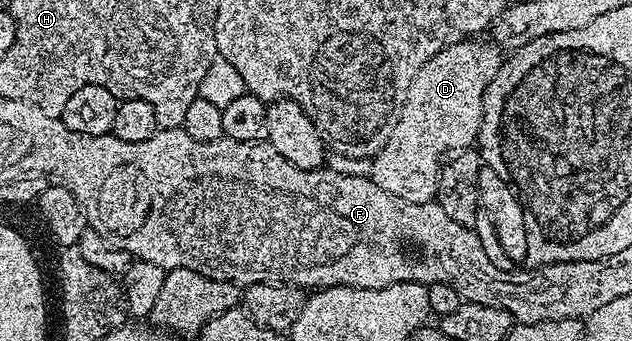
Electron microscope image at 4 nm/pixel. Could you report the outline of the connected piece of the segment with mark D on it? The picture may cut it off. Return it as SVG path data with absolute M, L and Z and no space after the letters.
M461 38L456 42L458 44L446 43L421 67L419 74L415 74L411 86L400 101L397 120L393 123L387 142L372 157L371 178L383 190L387 190L387 194L395 194L395 198L416 204L430 203L437 195L437 176L441 172L443 157L472 149L481 135L483 98L487 86L491 86L491 78L495 78L501 69L503 52L485 38Z

